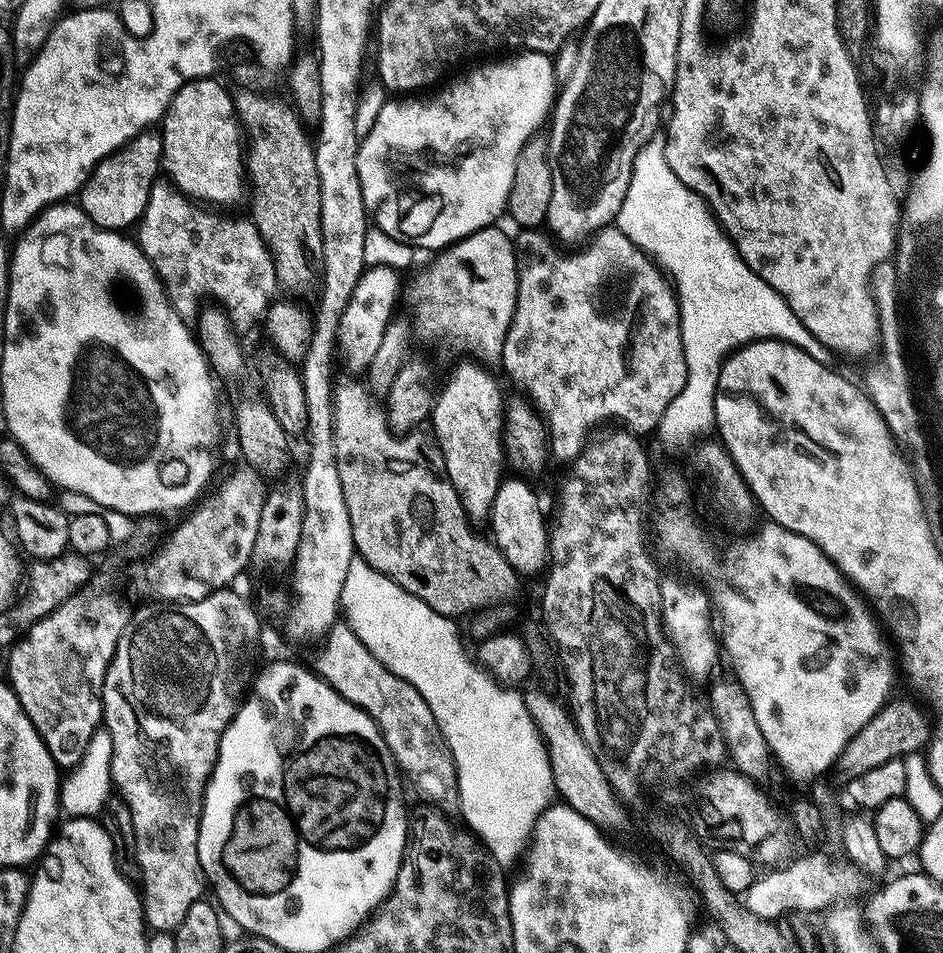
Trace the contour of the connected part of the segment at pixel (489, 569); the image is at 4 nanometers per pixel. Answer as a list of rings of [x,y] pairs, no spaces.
[[[344,380],[332,390],[334,454],[338,479],[342,481],[342,498],[346,498],[346,514],[350,514],[355,555],[443,616],[467,617],[478,608],[515,597],[512,595],[516,592],[516,569],[506,562],[491,539],[483,540],[472,529],[473,521],[464,513],[462,502],[446,476],[444,456],[435,439],[428,434],[423,436],[420,430],[397,434],[388,422],[385,405],[372,397],[373,389],[365,384],[360,380]]]

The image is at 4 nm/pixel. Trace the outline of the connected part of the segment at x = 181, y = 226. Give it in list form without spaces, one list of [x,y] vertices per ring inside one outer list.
[[[171,183],[153,184],[150,198],[146,202],[146,210],[138,221],[140,249],[144,251],[146,258],[163,280],[168,301],[183,320],[195,321],[202,304],[200,295],[209,292],[216,299],[213,301],[231,316],[233,324],[237,326],[252,324],[259,316],[261,319],[267,313],[274,300],[272,295],[278,292],[276,267],[272,256],[251,219],[219,220],[212,213],[203,212],[202,209],[204,208],[199,203],[193,202]]]

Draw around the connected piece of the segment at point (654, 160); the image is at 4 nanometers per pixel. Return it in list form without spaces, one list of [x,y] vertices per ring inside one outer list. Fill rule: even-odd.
[[[657,130],[637,154],[630,186],[626,190],[626,198],[618,210],[614,224],[622,230],[622,234],[626,234],[626,238],[630,238],[630,242],[634,242],[634,246],[638,246],[652,257],[674,281],[674,291],[680,305],[680,333],[688,373],[686,386],[682,386],[678,398],[674,398],[670,406],[666,406],[666,414],[662,414],[660,419],[658,437],[660,436],[666,447],[672,448],[693,438],[703,437],[711,433],[708,431],[716,428],[720,368],[726,362],[726,357],[735,353],[737,348],[751,345],[754,340],[782,340],[785,345],[797,348],[803,355],[814,358],[816,364],[821,364],[824,360],[834,360],[834,354],[826,346],[822,346],[822,342],[818,342],[818,338],[814,338],[810,330],[806,330],[806,326],[802,326],[802,322],[794,314],[794,310],[790,310],[787,302],[770,285],[762,282],[762,278],[754,274],[750,266],[746,266],[746,262],[740,257],[731,240],[724,235],[723,228],[717,223],[703,198],[687,188],[678,178],[678,174],[670,170],[670,162],[666,162],[664,138],[665,133]]]

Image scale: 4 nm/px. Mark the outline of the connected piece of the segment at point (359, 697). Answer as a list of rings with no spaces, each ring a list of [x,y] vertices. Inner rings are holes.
[[[348,623],[333,624],[323,634],[320,642],[320,649],[316,652],[316,664],[314,663],[315,675],[319,676],[321,681],[343,700],[350,701],[353,708],[360,708],[364,711],[365,715],[376,724],[390,754],[396,760],[396,767],[405,777],[416,776],[416,788],[424,795],[421,797],[427,803],[434,804],[449,814],[455,813],[460,803],[456,763],[452,761],[448,743],[442,738],[442,734],[438,730],[438,722],[434,722],[434,714],[430,714],[430,706],[426,706],[422,694],[418,694],[418,690],[414,690],[414,686],[410,686],[410,682],[398,678],[389,668],[382,666],[382,662],[378,662],[378,658],[374,658],[374,654],[370,654],[370,650],[362,642],[362,638],[358,638],[358,634],[354,634],[354,630]]]

